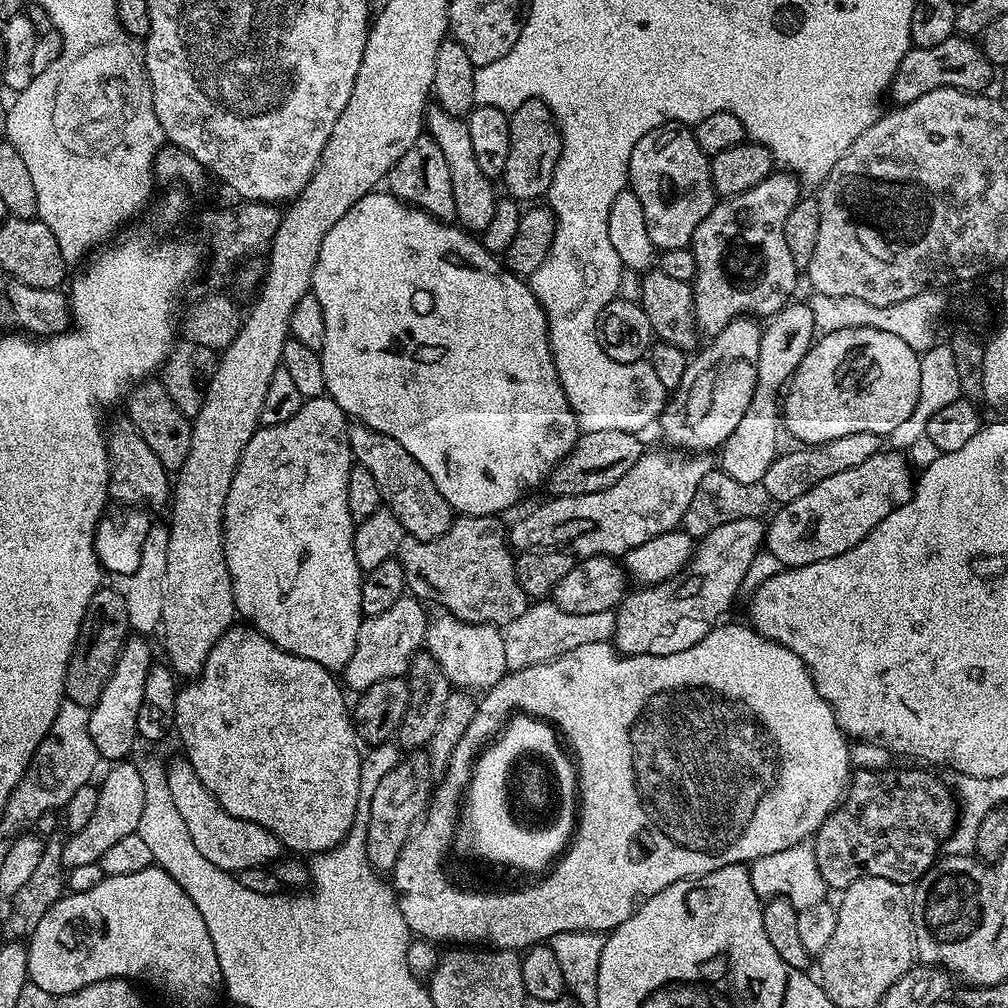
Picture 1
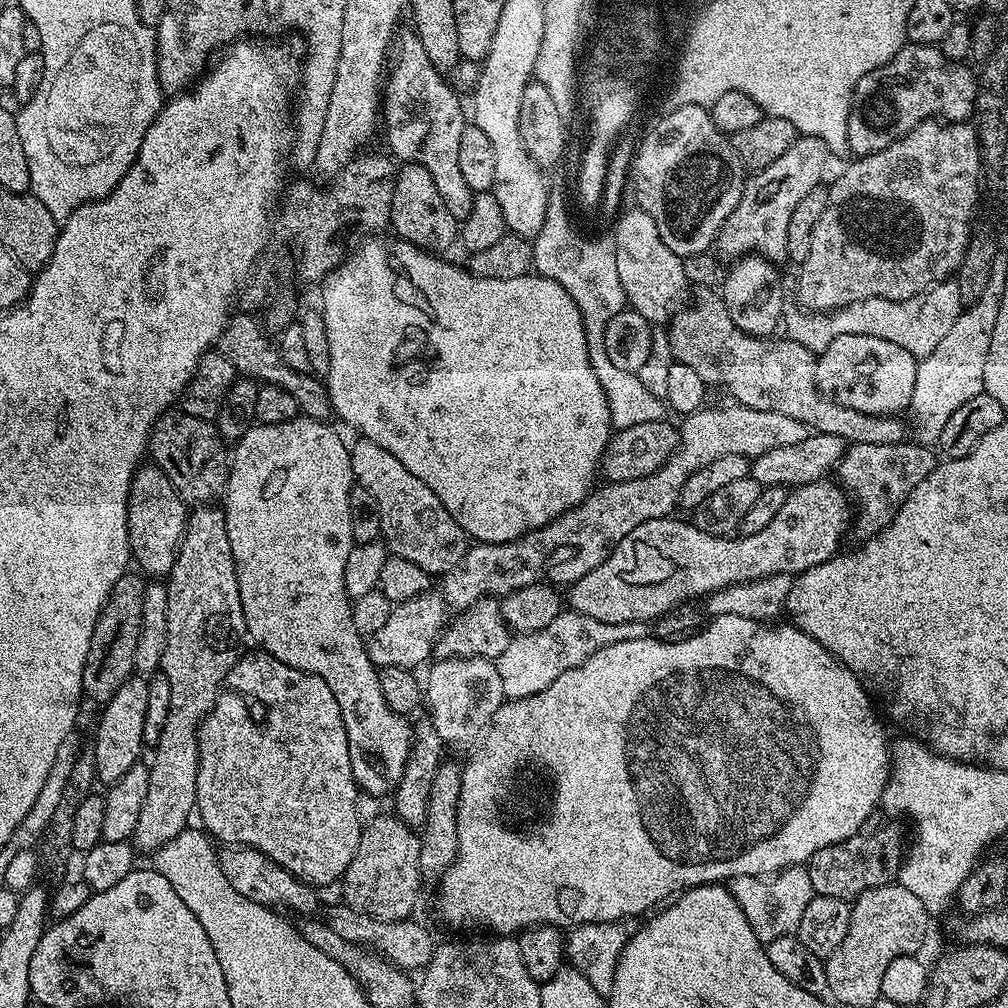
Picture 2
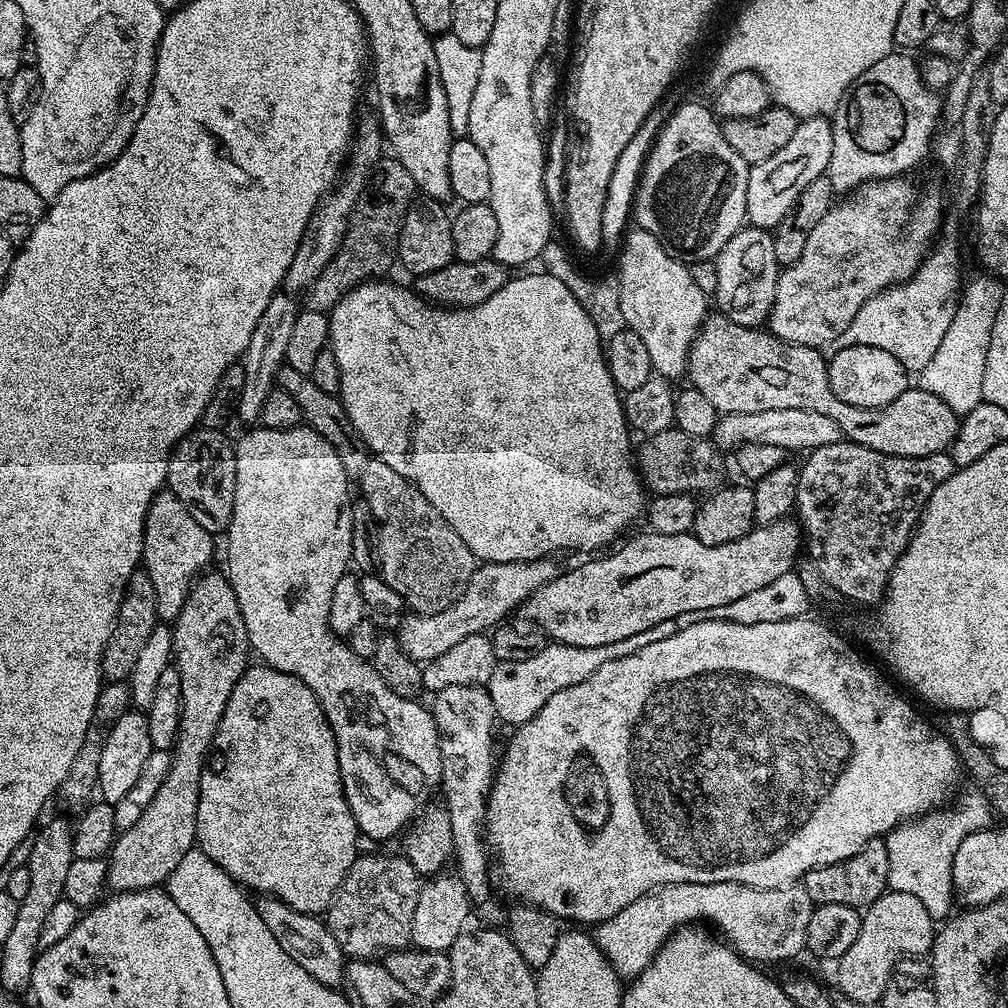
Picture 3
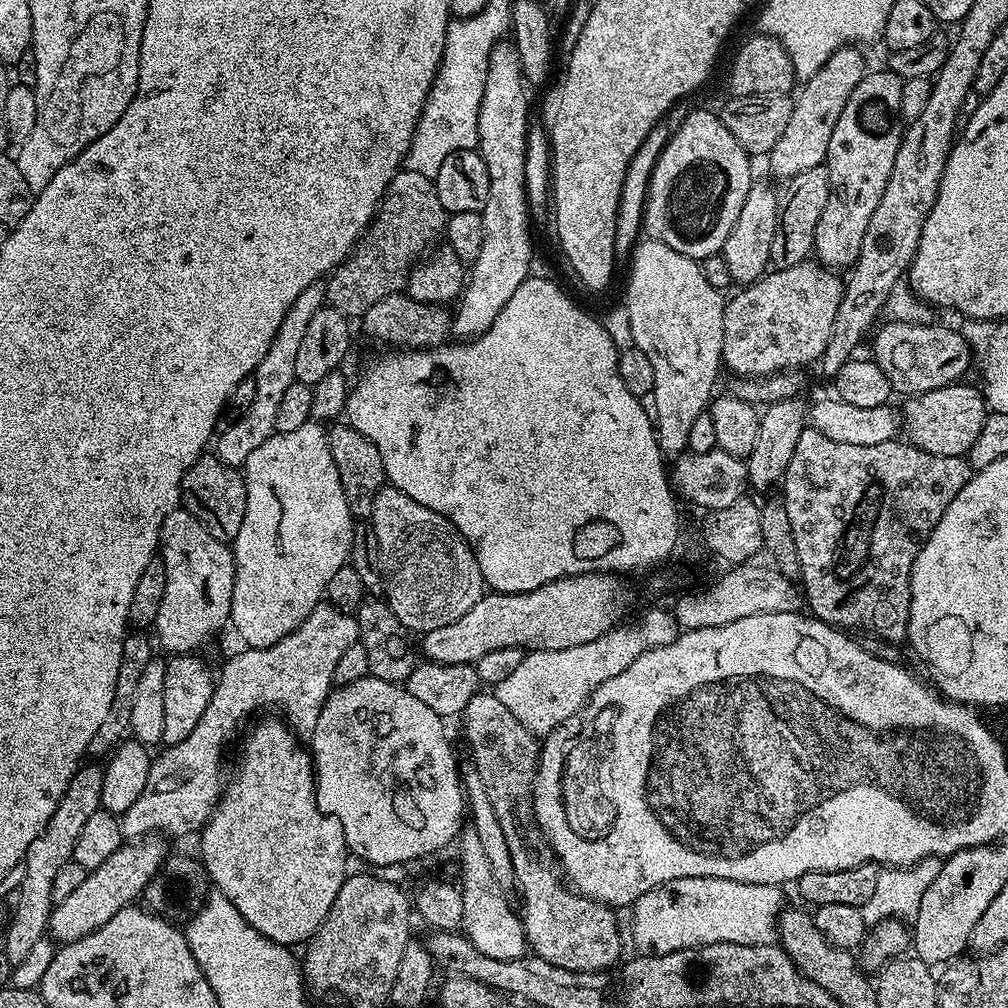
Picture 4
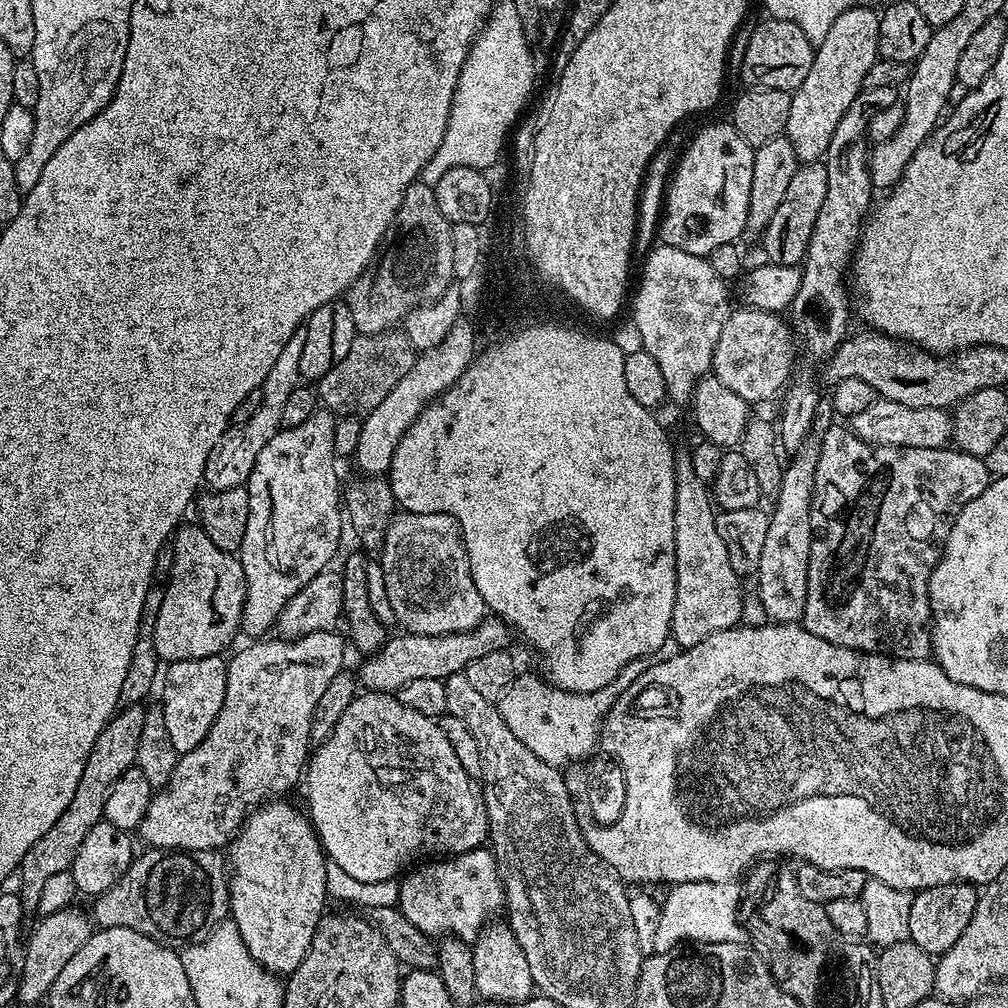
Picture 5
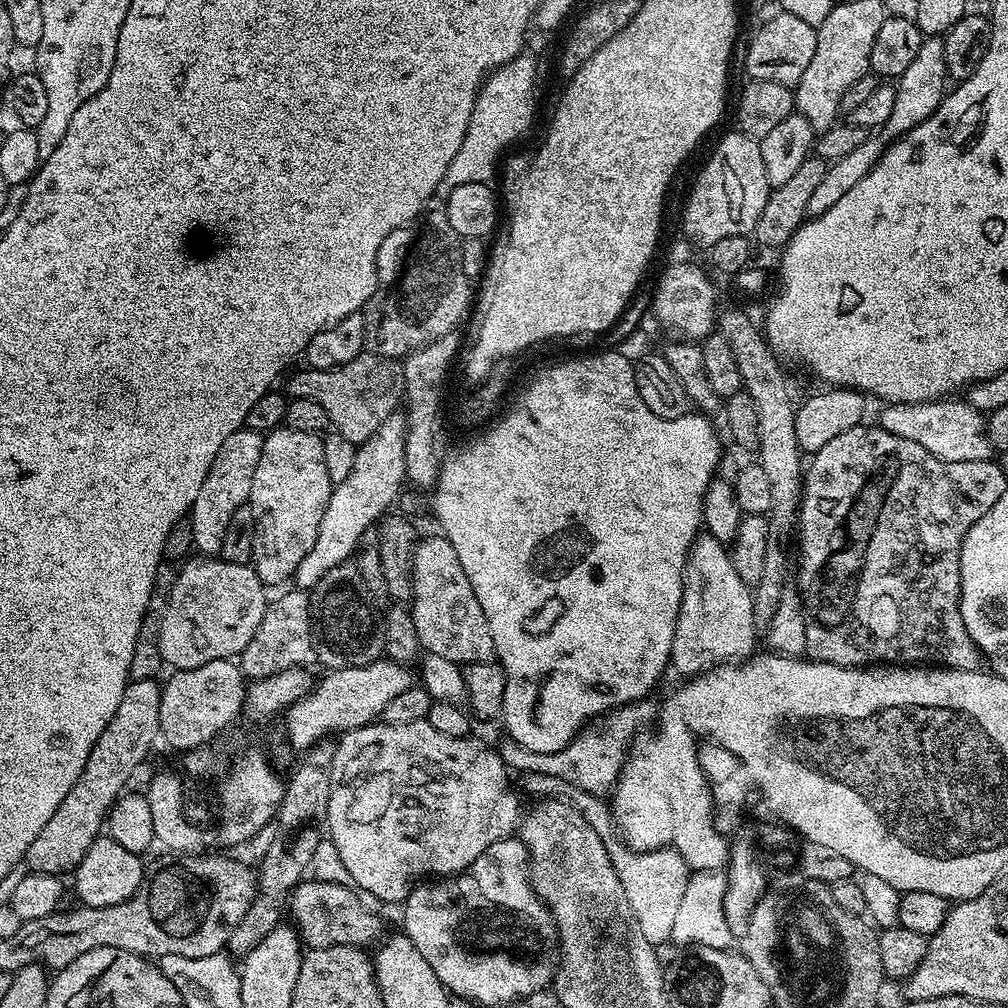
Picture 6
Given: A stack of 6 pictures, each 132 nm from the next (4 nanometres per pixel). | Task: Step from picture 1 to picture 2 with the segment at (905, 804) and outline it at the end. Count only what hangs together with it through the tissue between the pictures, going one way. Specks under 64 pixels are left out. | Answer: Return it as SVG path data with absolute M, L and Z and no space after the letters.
M869 818L853 836L818 850L806 861L806 867L810 874L810 886L815 895L826 898L842 898L851 902L858 899L866 890L877 888L883 884L891 884L899 877L900 865L906 855L906 843L904 844L903 838L900 837L898 825L891 824L888 820L876 819Z

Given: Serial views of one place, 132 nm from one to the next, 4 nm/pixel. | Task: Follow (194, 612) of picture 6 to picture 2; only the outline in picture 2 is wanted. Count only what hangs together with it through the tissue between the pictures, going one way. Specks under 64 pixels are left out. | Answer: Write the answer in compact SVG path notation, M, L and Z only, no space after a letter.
M151 462L141 463L132 476L128 495L128 543L130 556L136 560L139 571L152 578L164 578L172 571L176 561L176 551L184 537L184 525L188 522L189 509L178 490L166 478L161 468Z

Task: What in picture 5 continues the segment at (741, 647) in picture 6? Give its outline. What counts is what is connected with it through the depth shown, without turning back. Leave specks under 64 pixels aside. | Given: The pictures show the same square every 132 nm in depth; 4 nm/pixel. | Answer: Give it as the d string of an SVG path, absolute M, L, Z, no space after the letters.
M677 451L674 458L676 467L676 489L674 490L674 554L676 555L676 597L672 615L671 636L681 650L691 650L702 642L702 638L714 636L718 630L735 628L741 623L746 592L740 589L742 577L730 566L730 554L718 535L717 509L709 485L698 474L694 474L694 462L687 451Z

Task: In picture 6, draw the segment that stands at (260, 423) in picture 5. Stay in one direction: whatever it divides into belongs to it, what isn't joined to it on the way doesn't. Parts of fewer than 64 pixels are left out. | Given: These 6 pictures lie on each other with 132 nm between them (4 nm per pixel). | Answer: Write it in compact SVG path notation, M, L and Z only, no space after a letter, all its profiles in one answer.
M247 426L230 434L230 438L222 442L222 450L218 450L214 466L210 466L210 474L206 474L206 482L202 482L202 490L198 490L198 498L194 498L190 513L192 543L197 553L216 556L222 550L222 542L226 538L226 530L234 514L248 504L254 470L258 466L258 458L262 455L263 445L264 436Z

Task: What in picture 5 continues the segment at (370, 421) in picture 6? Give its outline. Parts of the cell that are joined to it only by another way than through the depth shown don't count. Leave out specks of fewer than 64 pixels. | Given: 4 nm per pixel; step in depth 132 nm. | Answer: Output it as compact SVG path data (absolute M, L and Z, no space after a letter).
M389 330L354 338L354 346L346 353L342 362L335 364L318 382L318 400L327 411L337 417L355 416L363 418L382 398L398 386L398 381L414 366L418 350L403 330Z

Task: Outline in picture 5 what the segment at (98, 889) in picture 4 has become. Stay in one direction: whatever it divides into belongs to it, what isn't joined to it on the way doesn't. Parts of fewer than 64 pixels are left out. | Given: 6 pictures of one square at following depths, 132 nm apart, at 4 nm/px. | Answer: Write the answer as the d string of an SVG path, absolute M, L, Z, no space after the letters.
M79 907L63 908L58 914L39 917L35 922L36 929L28 936L28 945L24 948L24 961L18 964L18 979L16 980L16 994L19 1003L36 1004L47 997L48 992L62 974L66 962L86 946L94 931L93 921L87 911L79 912Z

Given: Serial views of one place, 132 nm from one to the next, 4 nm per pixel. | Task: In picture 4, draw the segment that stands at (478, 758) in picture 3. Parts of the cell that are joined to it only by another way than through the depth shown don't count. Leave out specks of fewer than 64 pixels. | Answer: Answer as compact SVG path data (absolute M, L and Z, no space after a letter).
M465 827L458 837L460 844L460 880L458 887L462 894L462 932L482 954L495 960L517 960L525 955L524 921L512 909L509 893L500 887L498 878L490 871L490 862L482 851L482 841L471 828Z

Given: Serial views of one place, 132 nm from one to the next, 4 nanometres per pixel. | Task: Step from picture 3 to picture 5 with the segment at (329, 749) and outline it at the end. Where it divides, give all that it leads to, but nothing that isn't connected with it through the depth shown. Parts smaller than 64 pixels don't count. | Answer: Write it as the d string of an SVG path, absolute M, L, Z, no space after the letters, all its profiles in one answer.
M276 798L271 802L265 802L259 808L253 811L252 815L244 821L240 827L236 837L232 839L232 843L226 852L226 860L230 865L230 875L228 877L228 911L230 918L238 926L238 934L242 934L242 942L246 942L246 950L250 950L250 954L256 959L266 972L273 974L290 974L302 962L302 958L306 958L306 954L310 950L310 942L314 938L316 928L320 924L320 919L326 914L324 908L324 900L329 899L327 890L327 866L330 863L324 854L324 848L320 844L320 838L316 835L316 830L312 826L311 819L303 811L300 812L292 804L287 804L287 799Z

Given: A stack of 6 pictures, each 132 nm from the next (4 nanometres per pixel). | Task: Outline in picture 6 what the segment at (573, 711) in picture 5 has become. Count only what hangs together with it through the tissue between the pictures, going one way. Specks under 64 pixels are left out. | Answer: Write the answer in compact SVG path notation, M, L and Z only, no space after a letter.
M633 702L622 708L614 708L611 712L599 717L595 722L581 728L579 734L562 750L550 754L538 754L518 746L518 742L507 738L501 739L498 751L505 765L517 773L537 771L550 774L551 777L562 778L572 786L588 791L592 795L603 797L613 791L620 778L620 770L626 763L630 741L637 735L643 724L654 720L654 708L648 702Z

